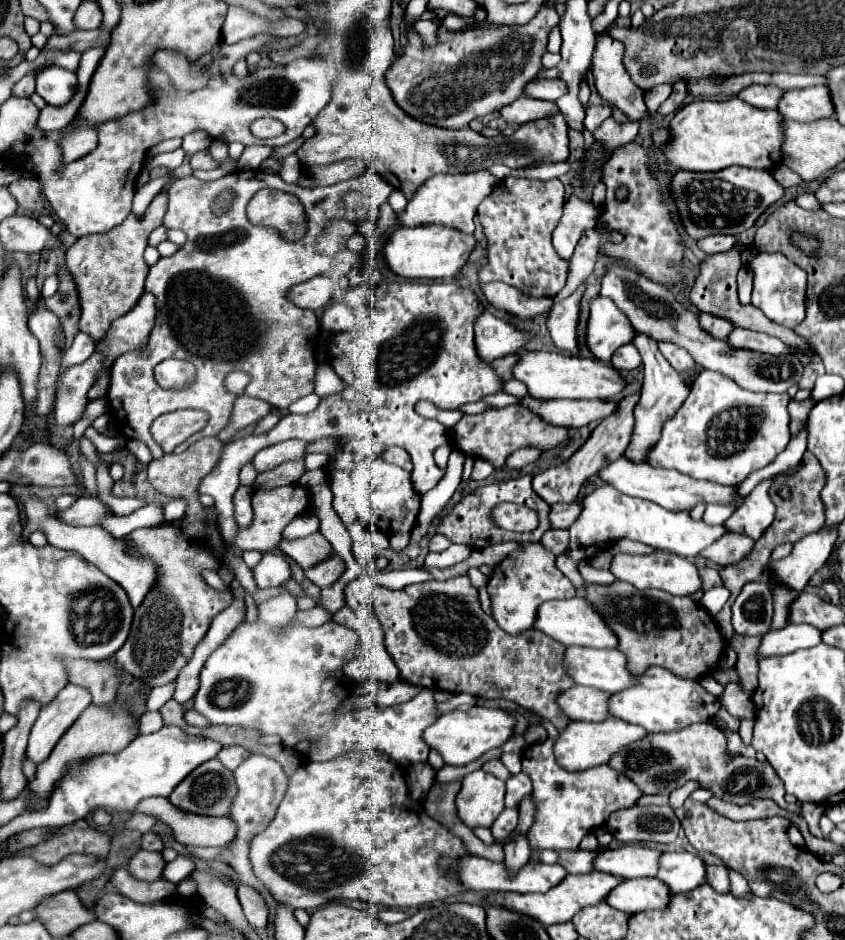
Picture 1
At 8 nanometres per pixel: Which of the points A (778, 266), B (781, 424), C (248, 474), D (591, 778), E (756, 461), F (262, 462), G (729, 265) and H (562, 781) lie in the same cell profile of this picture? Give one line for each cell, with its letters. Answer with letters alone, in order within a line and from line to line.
A
B E
C
D H
F
G

